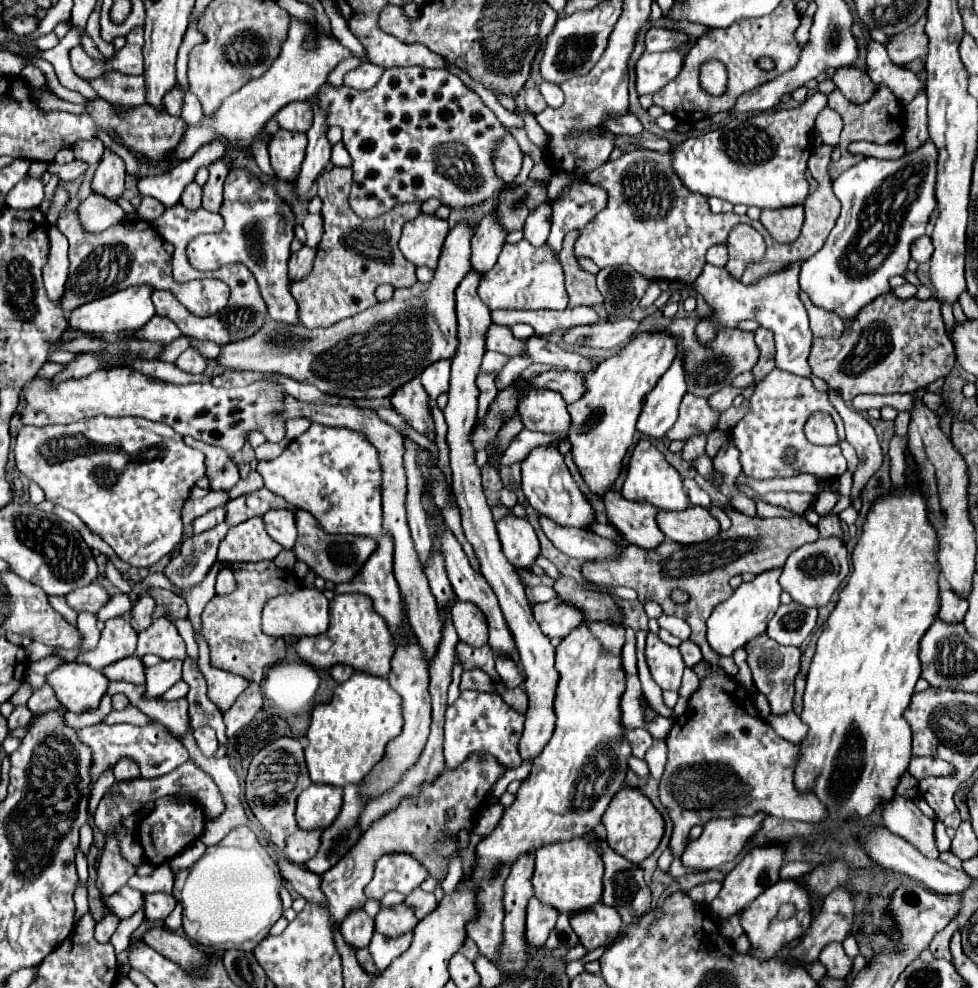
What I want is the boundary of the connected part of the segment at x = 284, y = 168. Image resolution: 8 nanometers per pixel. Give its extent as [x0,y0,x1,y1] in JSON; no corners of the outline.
[269,130,307,182]

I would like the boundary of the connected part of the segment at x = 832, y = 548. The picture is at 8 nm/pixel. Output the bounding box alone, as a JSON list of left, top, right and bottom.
[779,538,847,608]

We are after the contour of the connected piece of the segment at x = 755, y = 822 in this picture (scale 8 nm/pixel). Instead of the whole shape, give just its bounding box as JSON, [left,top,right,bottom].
[681,814,765,868]

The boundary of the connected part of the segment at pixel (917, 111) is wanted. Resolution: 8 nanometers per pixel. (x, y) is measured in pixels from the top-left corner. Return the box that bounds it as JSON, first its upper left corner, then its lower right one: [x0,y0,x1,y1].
[903,68,929,150]

